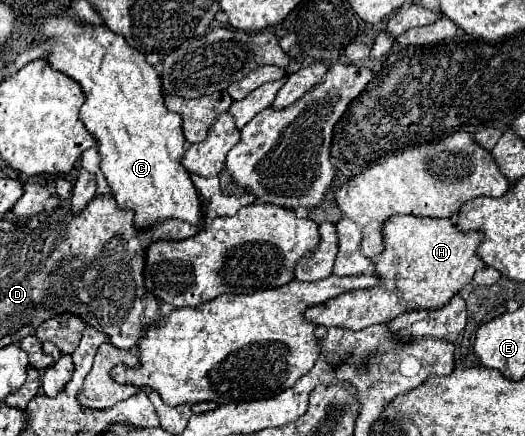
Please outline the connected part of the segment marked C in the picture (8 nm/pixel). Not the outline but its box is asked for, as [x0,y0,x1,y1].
[37,16,203,228]

